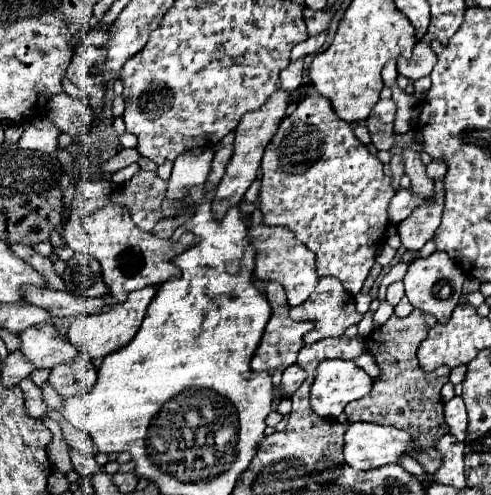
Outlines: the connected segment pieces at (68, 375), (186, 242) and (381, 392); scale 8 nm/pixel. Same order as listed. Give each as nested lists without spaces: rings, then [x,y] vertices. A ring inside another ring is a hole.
[[[80,350],[78,358],[74,362],[68,362],[66,366],[56,366],[50,372],[50,384],[54,386],[54,390],[60,396],[78,394],[78,392],[86,390],[88,386],[92,386],[92,382],[96,380],[94,364],[86,356],[88,354]]]
[[[120,204],[98,208],[96,212],[88,214],[82,224],[90,238],[90,254],[100,262],[104,282],[108,284],[116,302],[122,302],[132,290],[140,290],[148,284],[158,286],[168,278],[178,276],[180,270],[168,262],[176,254],[182,254],[194,242],[192,232],[184,232],[178,242],[174,242],[172,238],[160,238],[152,232],[144,232],[132,222],[128,208]]]
[[[414,308],[410,316],[398,318],[396,314],[392,314],[386,324],[374,328],[366,338],[366,346],[368,346],[368,354],[374,358],[376,366],[380,368],[380,376],[374,378],[368,396],[350,402],[344,408],[348,422],[374,422],[374,424],[408,430],[418,448],[412,450],[410,456],[424,468],[426,474],[430,474],[432,470],[436,470],[436,466],[440,466],[440,456],[434,454],[432,446],[436,438],[448,432],[448,426],[444,422],[444,412],[442,412],[444,404],[440,398],[440,388],[448,382],[450,370],[446,366],[440,366],[434,372],[426,372],[420,368],[420,362],[416,358],[416,350],[420,342],[426,338],[428,330],[434,324],[436,318]]]

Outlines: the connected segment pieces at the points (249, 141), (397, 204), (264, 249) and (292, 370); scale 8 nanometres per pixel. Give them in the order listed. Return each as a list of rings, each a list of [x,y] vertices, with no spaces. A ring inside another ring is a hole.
[[[276,90],[268,102],[256,110],[256,112],[248,112],[238,128],[236,128],[236,136],[234,136],[234,152],[232,152],[232,158],[224,170],[224,176],[220,180],[216,188],[216,197],[212,202],[212,211],[217,219],[222,218],[231,206],[240,203],[240,200],[244,198],[244,192],[248,190],[248,186],[252,184],[252,180],[256,178],[256,172],[260,168],[260,160],[262,160],[262,154],[264,154],[264,148],[268,146],[268,142],[272,140],[272,136],[276,134],[278,130],[278,122],[286,116],[286,108],[288,108],[288,100],[290,100],[290,94],[284,92],[284,90]]]
[[[398,190],[398,192],[394,194],[390,206],[388,206],[388,220],[390,220],[392,224],[402,222],[404,218],[408,218],[408,216],[412,214],[412,210],[414,210],[416,206],[422,204],[422,200],[424,200],[424,198],[412,196],[410,190]]]
[[[250,226],[248,228],[248,240],[256,248],[256,266],[254,266],[254,276],[260,280],[274,280],[280,282],[286,290],[288,304],[296,306],[302,304],[312,290],[316,288],[318,274],[316,274],[316,260],[314,254],[294,238],[294,233],[282,226]]]
[[[288,366],[288,370],[284,370],[284,374],[282,374],[280,388],[290,396],[290,394],[294,394],[300,388],[304,378],[306,378],[304,370],[300,370],[298,366]]]

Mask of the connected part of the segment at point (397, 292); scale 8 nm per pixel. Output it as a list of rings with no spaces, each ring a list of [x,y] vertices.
[[[392,282],[392,284],[388,286],[388,290],[386,290],[386,300],[388,300],[392,306],[396,306],[402,296],[404,296],[404,286],[402,286],[402,282]]]

